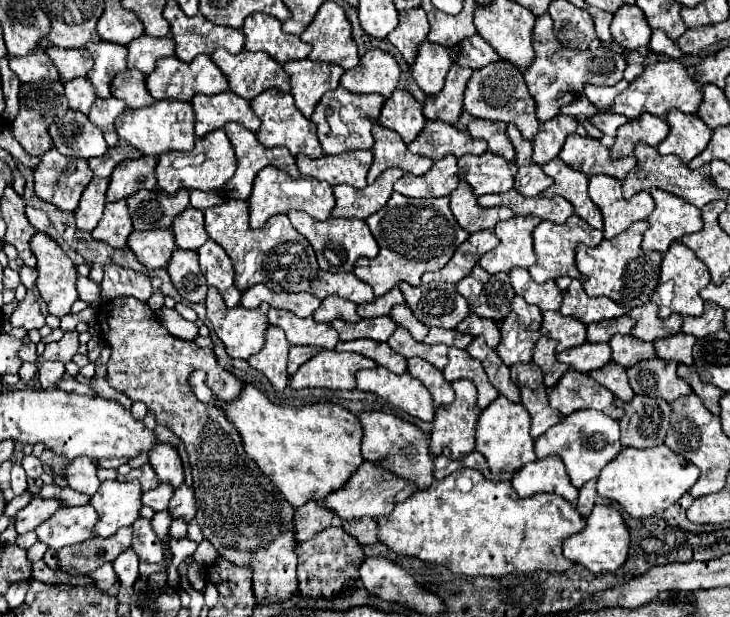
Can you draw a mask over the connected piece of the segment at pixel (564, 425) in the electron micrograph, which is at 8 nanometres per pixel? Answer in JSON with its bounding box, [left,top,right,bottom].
[535,411,621,489]

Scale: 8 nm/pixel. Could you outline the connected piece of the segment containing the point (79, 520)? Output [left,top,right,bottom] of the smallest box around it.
[35,505,97,551]

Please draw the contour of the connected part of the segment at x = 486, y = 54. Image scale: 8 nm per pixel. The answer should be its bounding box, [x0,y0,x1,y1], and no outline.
[457,35,503,69]

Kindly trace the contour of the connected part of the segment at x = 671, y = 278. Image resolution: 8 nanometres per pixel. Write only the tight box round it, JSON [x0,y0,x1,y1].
[651,241,711,319]

